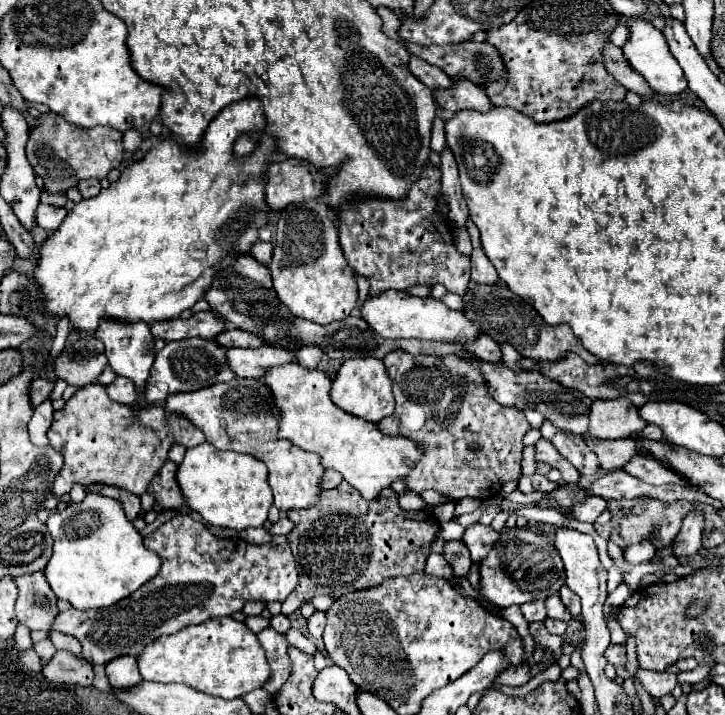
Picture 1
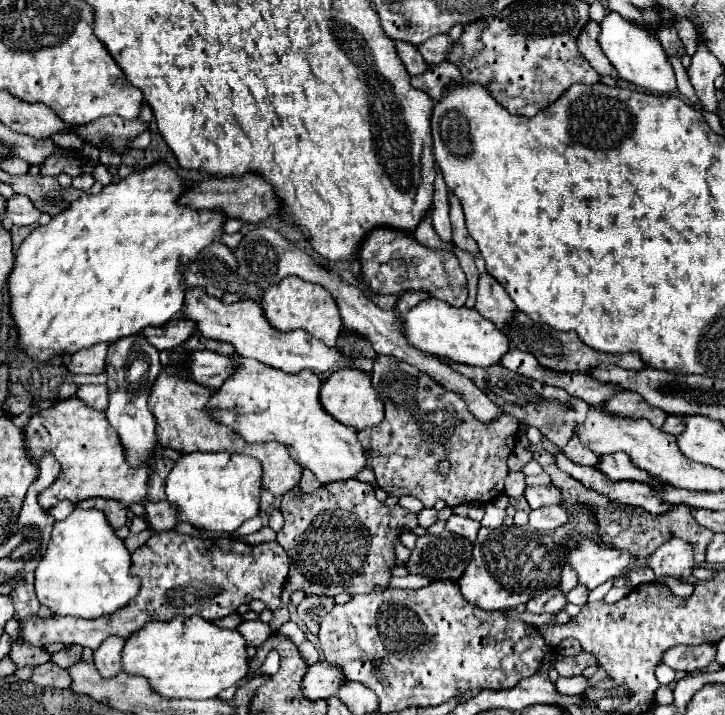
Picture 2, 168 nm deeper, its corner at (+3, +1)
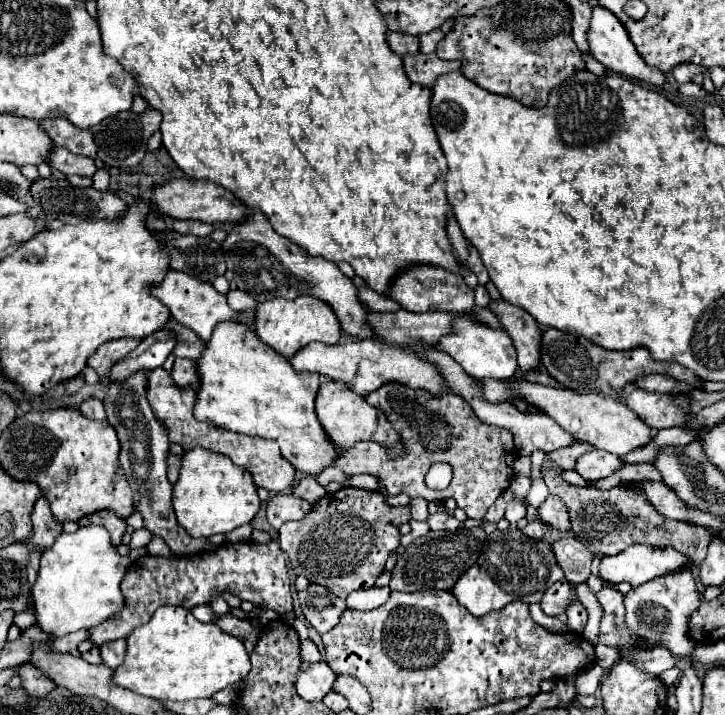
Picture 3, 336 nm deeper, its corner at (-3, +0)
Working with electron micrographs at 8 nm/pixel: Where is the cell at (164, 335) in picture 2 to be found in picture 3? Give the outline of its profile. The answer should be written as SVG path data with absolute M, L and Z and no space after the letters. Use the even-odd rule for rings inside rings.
M161 329L153 333L151 337L143 339L135 351L131 351L125 359L113 365L109 381L125 381L131 373L139 369L155 369L161 367L171 349L175 347L175 333L167 333L167 329Z

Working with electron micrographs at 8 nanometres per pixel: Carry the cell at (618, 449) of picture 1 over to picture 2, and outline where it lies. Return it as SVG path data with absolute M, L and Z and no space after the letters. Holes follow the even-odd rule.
M573 436L569 440L569 444L563 448L563 454L575 462L575 464L581 464L581 466L593 466L597 464L597 454L589 452L587 448L581 448L581 442L577 440L577 436Z

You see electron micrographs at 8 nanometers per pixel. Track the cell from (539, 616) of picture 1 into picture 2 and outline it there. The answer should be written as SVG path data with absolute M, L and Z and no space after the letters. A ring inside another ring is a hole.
M549 588L541 596L535 596L533 600L529 600L527 610L533 614L555 614L555 612L561 612L565 604L567 604L567 598L561 592L561 588Z

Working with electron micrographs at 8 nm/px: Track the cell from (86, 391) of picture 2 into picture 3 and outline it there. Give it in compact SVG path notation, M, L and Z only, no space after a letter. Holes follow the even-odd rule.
M95 397L91 399L85 399L81 405L79 405L79 411L85 415L85 417L91 417L91 419L105 419L105 409L103 409L103 403Z

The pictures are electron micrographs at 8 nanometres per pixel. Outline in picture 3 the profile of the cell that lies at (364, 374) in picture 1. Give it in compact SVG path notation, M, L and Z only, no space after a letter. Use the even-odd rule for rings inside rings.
M339 381L321 383L321 389L319 389L317 401L315 401L315 409L317 409L317 417L319 417L325 433L343 451L353 447L357 441L377 441L377 443L385 445L391 455L401 455L403 443L401 443L399 435L395 433L395 429L391 427L391 423L387 421L387 417L383 417L383 411L369 405L365 401L365 397L359 397L359 393L351 393L351 389L347 389L347 385L339 385Z

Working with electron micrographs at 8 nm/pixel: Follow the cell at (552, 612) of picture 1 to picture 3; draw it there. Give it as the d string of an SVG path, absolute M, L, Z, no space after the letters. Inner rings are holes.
M563 537L555 541L553 553L565 573L565 579L571 581L575 587L585 583L591 575L591 551L577 539L577 537Z

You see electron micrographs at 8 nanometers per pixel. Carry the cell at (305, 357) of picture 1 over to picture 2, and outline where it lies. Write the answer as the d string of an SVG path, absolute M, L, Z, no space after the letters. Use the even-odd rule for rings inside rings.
M295 276L285 278L277 286L271 286L263 298L261 308L265 312L267 322L279 330L279 332L291 332L291 330L305 330L313 338L319 338L321 342L335 346L335 340L341 330L341 316L337 312L337 304L333 304L333 296L325 292L319 284L309 284L305 280L297 280Z

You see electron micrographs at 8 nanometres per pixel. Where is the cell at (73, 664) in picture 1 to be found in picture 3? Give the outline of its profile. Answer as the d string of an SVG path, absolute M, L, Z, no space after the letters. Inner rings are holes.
M25 663L19 667L19 677L23 679L23 687L29 695L43 697L55 689L55 681L45 677L43 671L35 669L35 665L31 665L31 663Z

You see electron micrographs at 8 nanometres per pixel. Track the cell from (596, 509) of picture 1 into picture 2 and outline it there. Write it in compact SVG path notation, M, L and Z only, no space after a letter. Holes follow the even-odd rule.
M545 506L545 508L531 510L529 514L529 526L541 534L563 526L567 520L569 520L569 514L563 506Z

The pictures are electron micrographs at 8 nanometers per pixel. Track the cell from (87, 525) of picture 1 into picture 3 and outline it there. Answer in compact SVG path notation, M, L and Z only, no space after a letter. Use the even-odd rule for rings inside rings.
M85 525L75 533L61 533L55 543L43 551L39 575L33 585L37 625L53 637L61 637L113 617L123 609L121 581L129 565L131 559L117 553L103 525Z

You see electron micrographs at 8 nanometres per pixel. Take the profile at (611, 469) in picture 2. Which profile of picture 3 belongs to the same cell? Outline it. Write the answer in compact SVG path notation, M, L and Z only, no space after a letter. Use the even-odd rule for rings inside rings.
M589 451L583 457L579 457L575 471L581 477L585 477L587 481L599 481L599 479L613 475L623 465L625 465L625 461L621 457L615 457L615 455L603 453L603 451Z

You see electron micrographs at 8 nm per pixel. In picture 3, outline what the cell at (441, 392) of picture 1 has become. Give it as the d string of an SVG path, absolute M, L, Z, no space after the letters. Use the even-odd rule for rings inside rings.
M393 381L391 385L383 385L375 393L369 393L365 399L387 415L399 433L405 451L399 457L389 457L383 445L375 441L359 441L359 445L351 447L335 461L335 467L341 467L347 475L369 473L379 477L389 495L405 493L413 499L421 497L425 501L445 501L451 497L471 519L483 519L487 509L511 485L513 463L517 459L511 433L481 423L463 397L455 393L447 393L447 397L431 397L431 393L407 389ZM437 461L453 465L453 479L445 491L433 491L425 485L425 473Z

